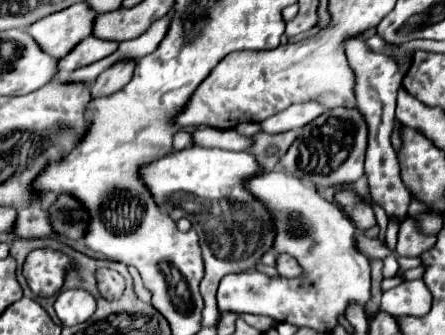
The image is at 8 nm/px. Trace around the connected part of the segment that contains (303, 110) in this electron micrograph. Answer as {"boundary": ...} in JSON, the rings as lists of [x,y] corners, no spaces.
{"boundary":[[[303,102],[303,104],[293,104],[289,108],[285,108],[283,112],[263,120],[263,132],[267,134],[279,134],[279,132],[287,132],[287,130],[299,130],[305,124],[309,124],[311,120],[315,120],[319,114],[323,112],[323,108],[317,102]]]}

